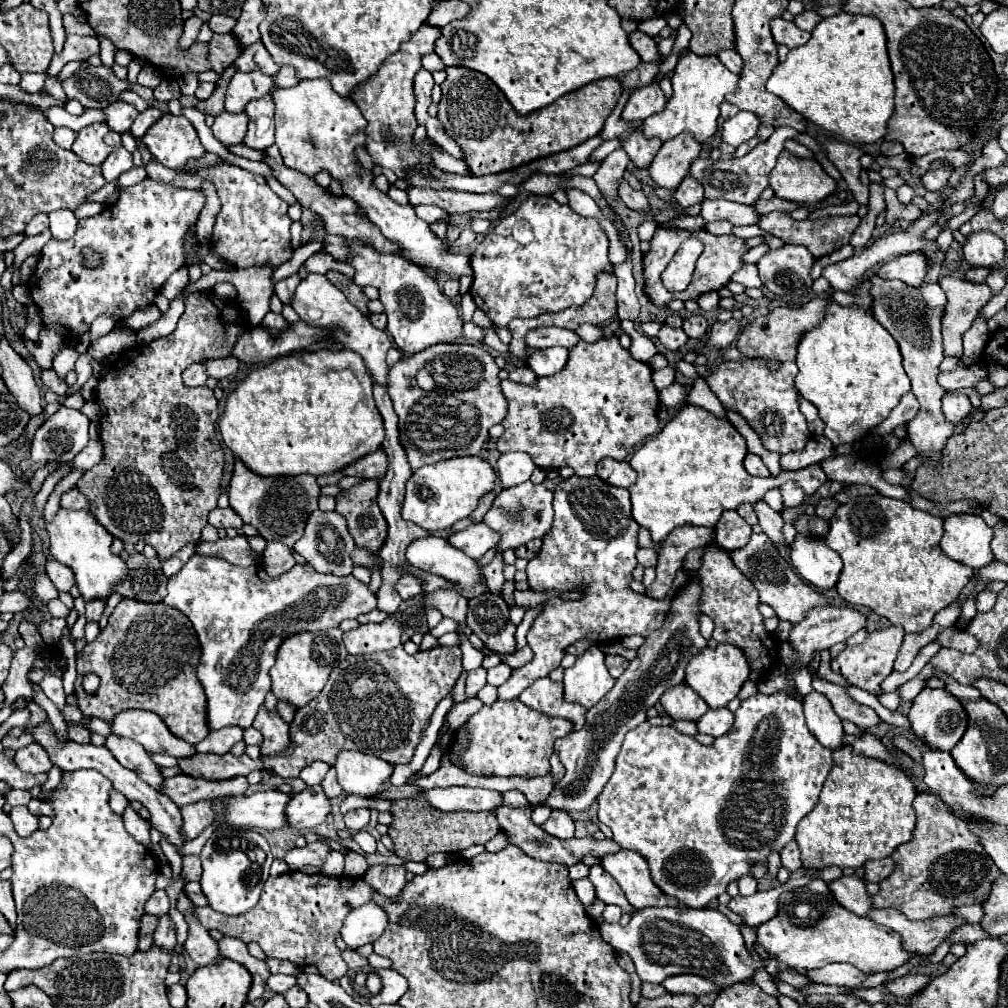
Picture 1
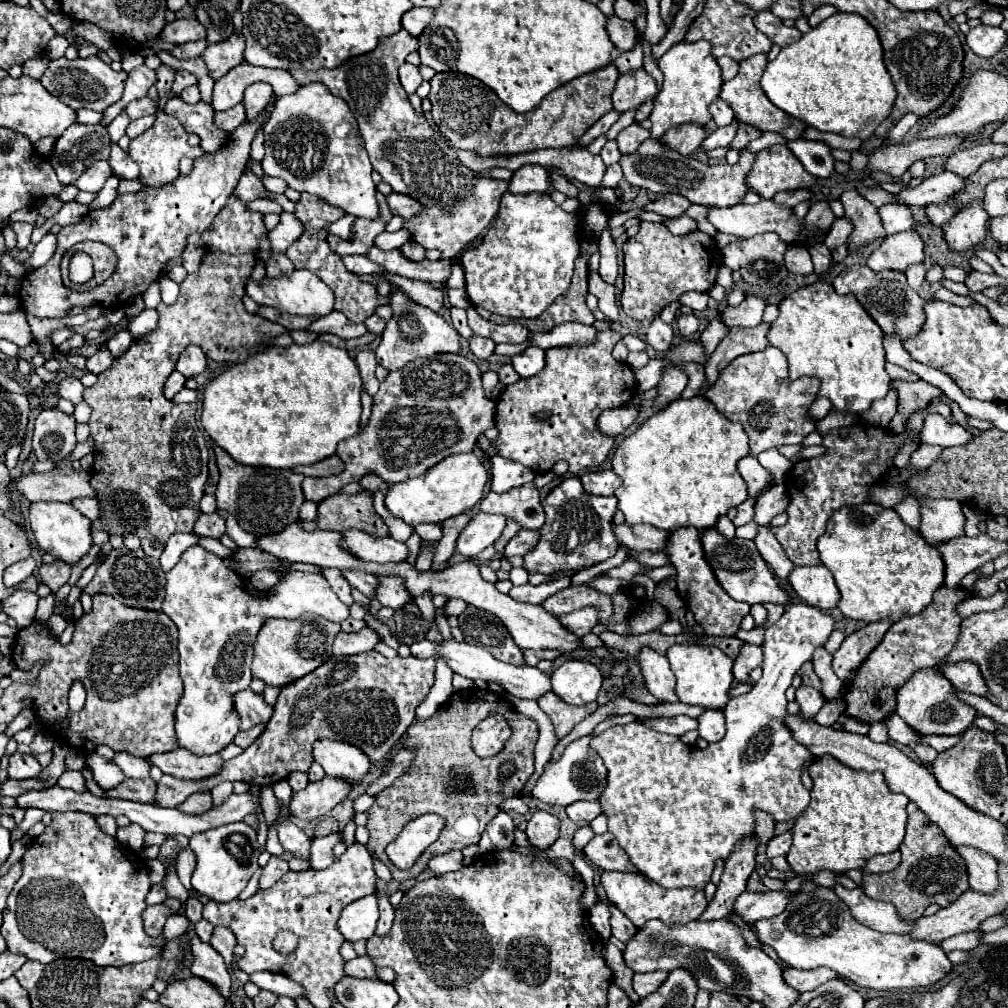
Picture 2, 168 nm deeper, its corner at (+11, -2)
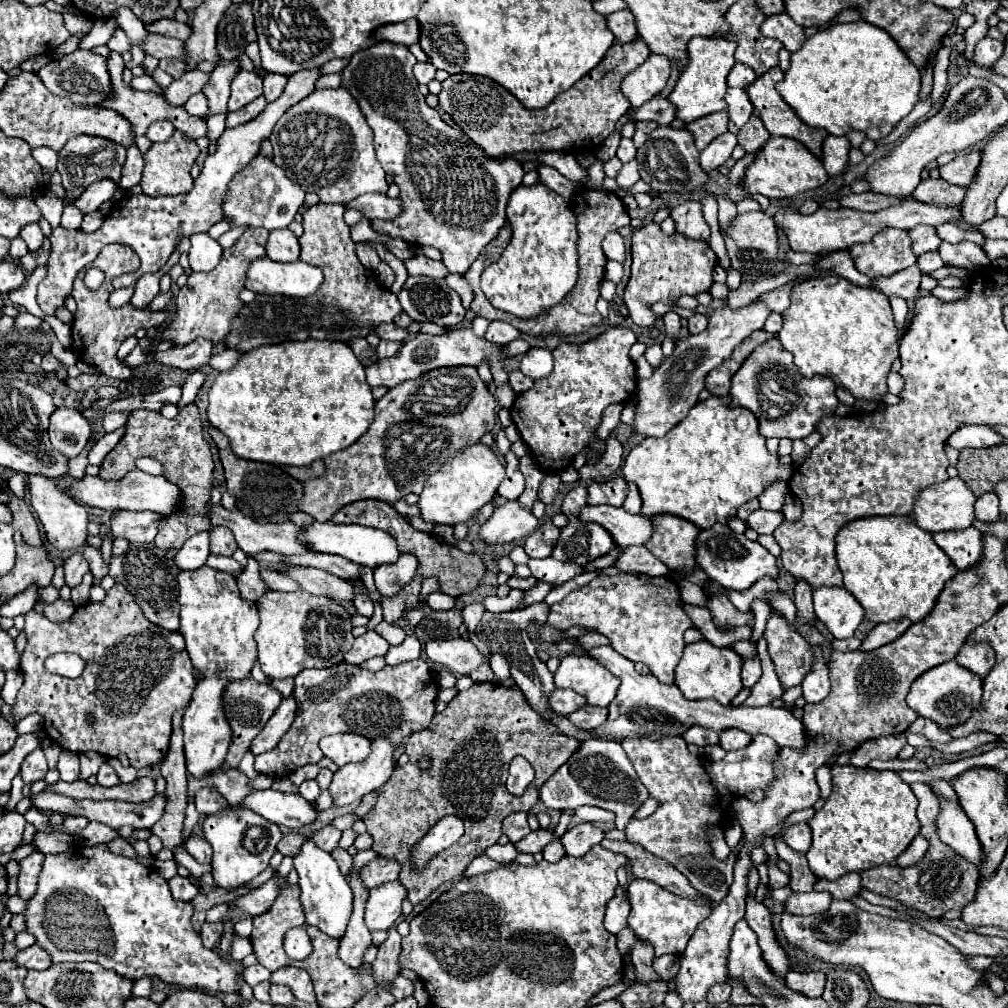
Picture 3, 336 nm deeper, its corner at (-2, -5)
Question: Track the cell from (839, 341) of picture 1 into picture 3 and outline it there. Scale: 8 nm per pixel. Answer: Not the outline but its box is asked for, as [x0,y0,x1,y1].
[779,275,899,401]

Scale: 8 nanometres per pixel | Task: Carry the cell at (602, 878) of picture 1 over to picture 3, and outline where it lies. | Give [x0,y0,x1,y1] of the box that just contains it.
[631,941,659,983]

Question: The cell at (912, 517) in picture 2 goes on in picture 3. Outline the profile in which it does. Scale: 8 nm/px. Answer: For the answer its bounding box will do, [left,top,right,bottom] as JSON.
[933,527,983,571]

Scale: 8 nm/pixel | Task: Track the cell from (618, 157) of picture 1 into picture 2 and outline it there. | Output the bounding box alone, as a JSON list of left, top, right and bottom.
[600,140,622,166]

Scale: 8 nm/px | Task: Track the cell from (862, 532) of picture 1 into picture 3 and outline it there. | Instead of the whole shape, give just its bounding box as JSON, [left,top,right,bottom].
[835,515,957,623]

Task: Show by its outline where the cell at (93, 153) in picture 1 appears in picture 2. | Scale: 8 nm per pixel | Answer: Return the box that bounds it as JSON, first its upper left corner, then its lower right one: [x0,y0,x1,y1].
[48,124,110,184]

